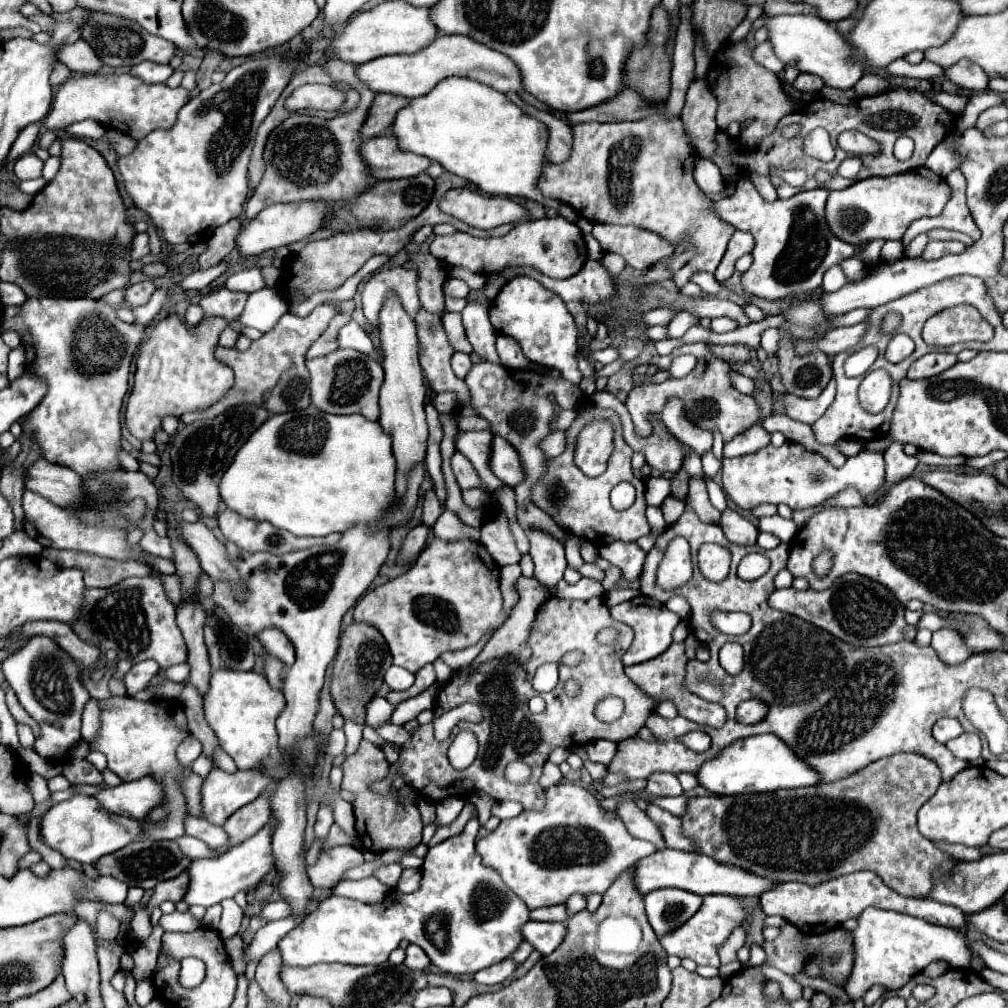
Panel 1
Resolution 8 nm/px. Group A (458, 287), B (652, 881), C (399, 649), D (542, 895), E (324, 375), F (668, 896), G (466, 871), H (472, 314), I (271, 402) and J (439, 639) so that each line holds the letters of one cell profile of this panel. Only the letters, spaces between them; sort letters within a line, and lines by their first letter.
A
B
C J
D
E
F
G
H
I

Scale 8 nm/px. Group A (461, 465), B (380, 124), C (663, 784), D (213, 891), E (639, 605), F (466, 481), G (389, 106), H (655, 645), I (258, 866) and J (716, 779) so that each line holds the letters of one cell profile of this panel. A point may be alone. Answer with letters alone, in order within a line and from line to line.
A F
B G
C
D I
E H
J

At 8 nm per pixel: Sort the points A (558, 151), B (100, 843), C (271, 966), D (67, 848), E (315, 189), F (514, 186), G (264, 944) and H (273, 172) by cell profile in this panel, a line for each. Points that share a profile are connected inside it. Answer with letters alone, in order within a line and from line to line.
A
B D
C
E H
F
G

